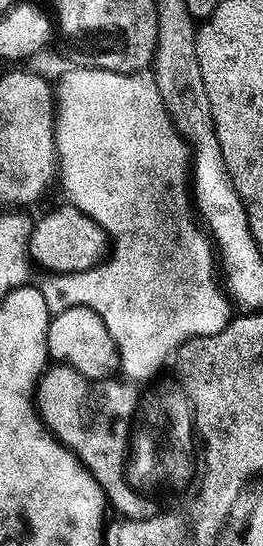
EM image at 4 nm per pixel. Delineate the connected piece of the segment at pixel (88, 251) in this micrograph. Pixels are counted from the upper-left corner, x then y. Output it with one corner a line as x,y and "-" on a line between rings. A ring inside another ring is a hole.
67,204
56,206
49,214
35,219
28,245
33,263
52,274
80,274
83,270
99,266
109,250
108,233
93,218
86,216
86,212

